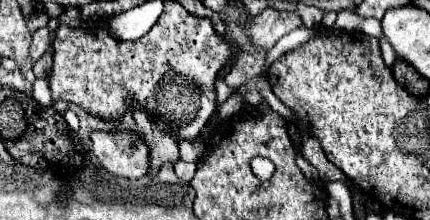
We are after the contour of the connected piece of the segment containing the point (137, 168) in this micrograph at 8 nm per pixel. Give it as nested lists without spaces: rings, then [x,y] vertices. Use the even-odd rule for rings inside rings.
[[[93,131],[91,141],[91,153],[111,175],[125,179],[139,179],[145,175],[149,167],[149,147],[141,135],[129,131]]]

